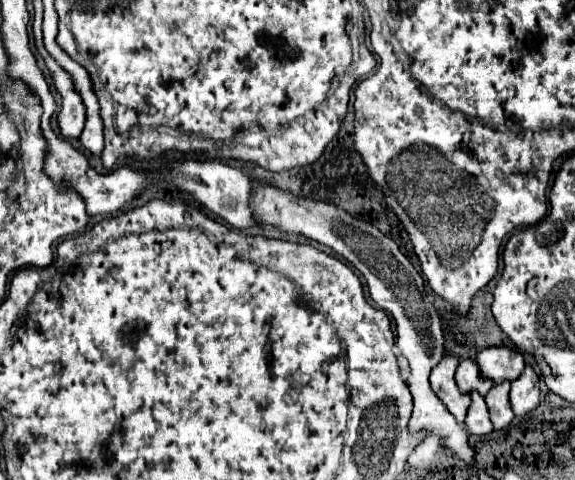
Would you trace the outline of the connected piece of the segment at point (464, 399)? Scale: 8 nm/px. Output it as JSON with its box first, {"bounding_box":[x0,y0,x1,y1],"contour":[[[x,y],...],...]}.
{"bounding_box":[431,352,471,424],"contour":[[[445,352],[443,360],[435,366],[435,370],[431,370],[431,388],[439,396],[439,400],[447,406],[447,410],[455,416],[455,420],[463,424],[471,396],[469,392],[463,392],[455,382],[457,364],[459,360],[453,354]]]}

